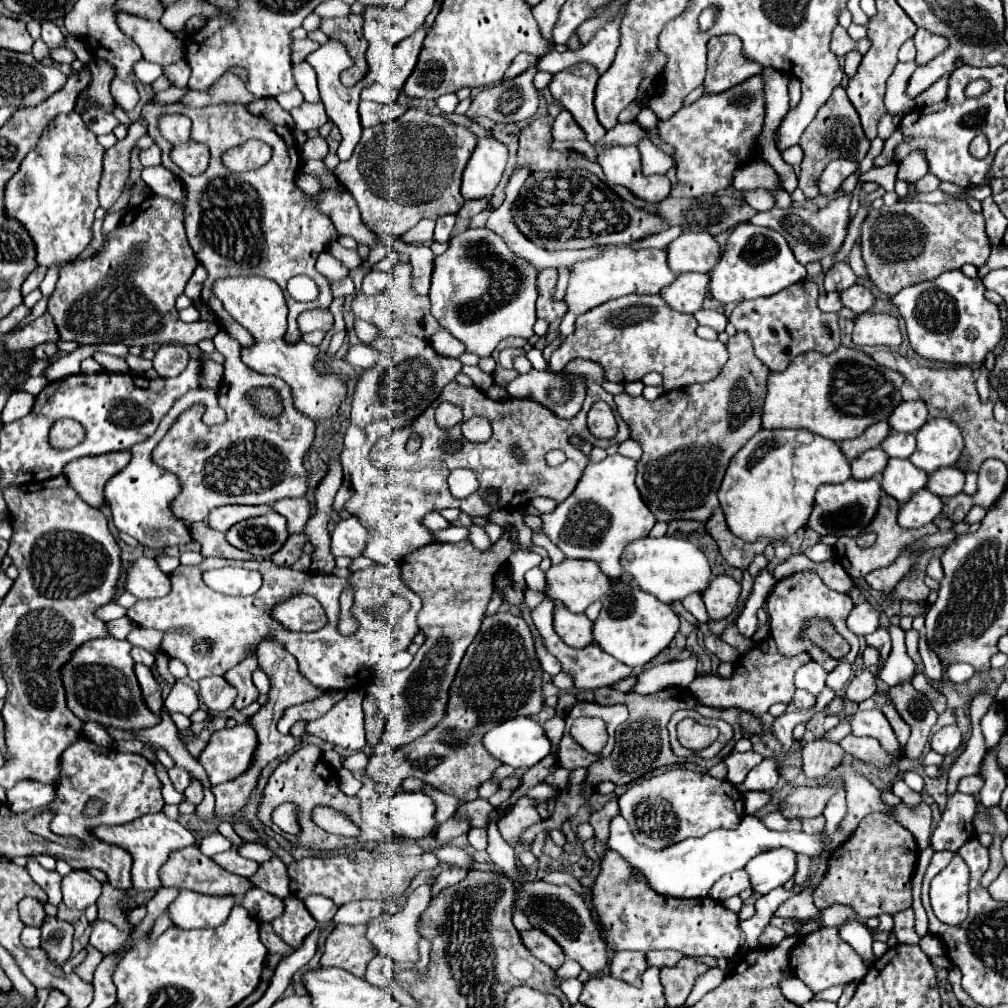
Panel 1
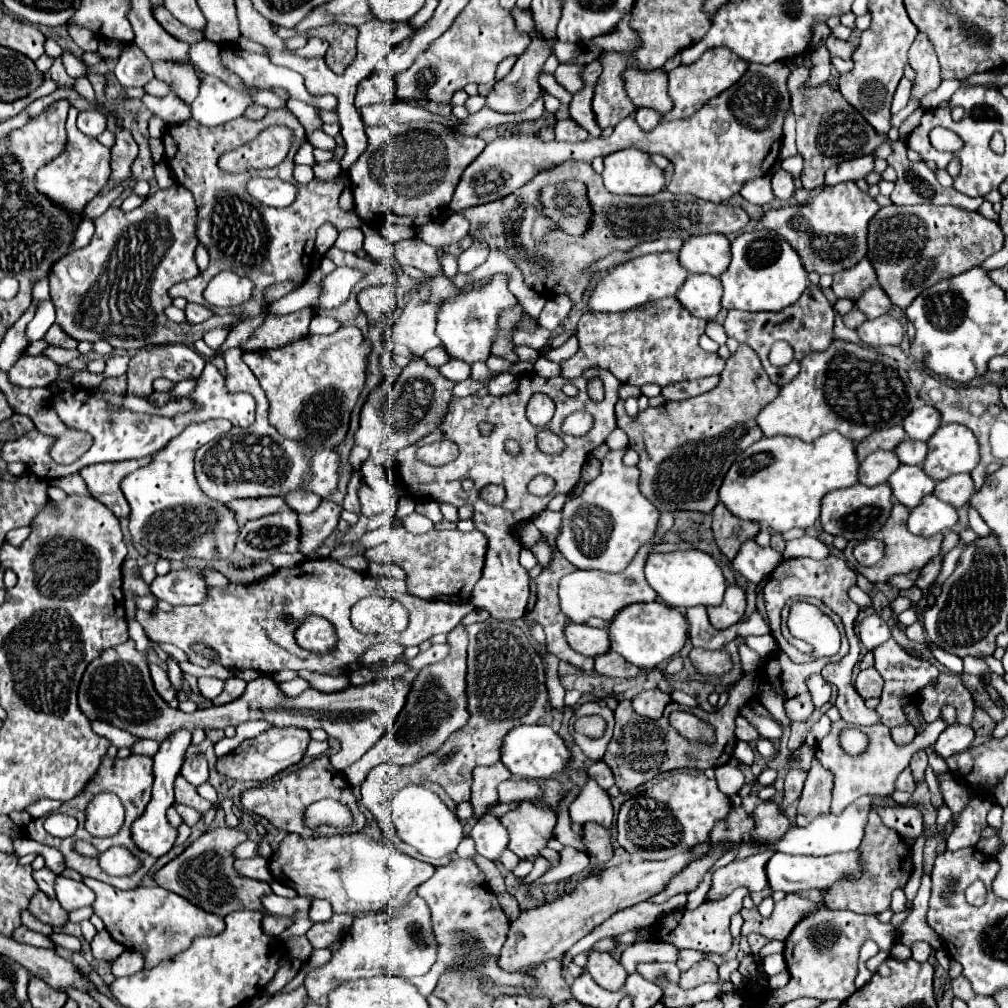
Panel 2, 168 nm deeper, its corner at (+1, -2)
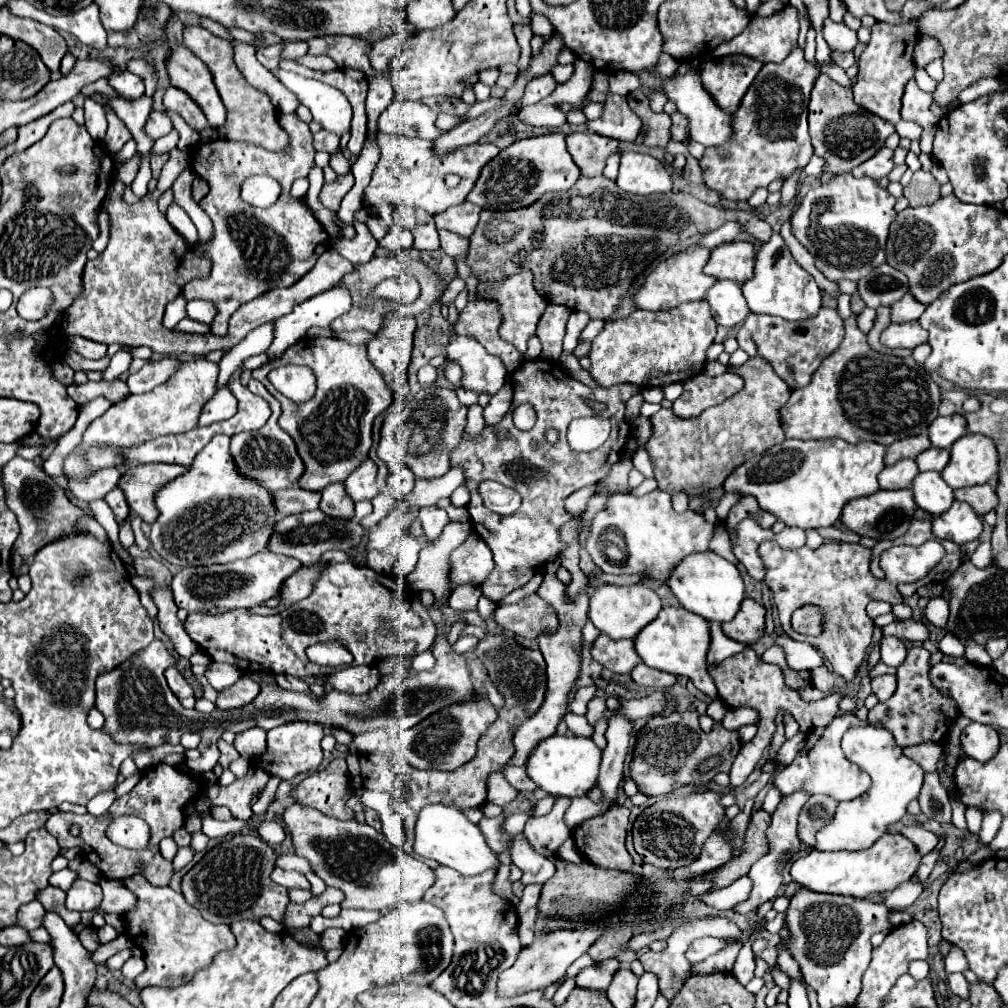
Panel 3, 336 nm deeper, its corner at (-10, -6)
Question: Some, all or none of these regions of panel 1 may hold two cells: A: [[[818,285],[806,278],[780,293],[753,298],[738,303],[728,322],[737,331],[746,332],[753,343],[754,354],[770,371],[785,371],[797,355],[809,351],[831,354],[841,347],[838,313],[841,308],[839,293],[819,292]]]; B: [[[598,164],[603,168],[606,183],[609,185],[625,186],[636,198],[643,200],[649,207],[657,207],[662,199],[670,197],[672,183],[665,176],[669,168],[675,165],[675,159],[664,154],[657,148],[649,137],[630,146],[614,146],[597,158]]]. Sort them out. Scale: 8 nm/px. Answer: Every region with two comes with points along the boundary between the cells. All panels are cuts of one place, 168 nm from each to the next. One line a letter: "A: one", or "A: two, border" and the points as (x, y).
A: two, border (819, 293), (816, 304), (825, 312), (837, 313)
B: two, border (636, 144), (640, 155), (641, 171), (648, 175), (664, 175)

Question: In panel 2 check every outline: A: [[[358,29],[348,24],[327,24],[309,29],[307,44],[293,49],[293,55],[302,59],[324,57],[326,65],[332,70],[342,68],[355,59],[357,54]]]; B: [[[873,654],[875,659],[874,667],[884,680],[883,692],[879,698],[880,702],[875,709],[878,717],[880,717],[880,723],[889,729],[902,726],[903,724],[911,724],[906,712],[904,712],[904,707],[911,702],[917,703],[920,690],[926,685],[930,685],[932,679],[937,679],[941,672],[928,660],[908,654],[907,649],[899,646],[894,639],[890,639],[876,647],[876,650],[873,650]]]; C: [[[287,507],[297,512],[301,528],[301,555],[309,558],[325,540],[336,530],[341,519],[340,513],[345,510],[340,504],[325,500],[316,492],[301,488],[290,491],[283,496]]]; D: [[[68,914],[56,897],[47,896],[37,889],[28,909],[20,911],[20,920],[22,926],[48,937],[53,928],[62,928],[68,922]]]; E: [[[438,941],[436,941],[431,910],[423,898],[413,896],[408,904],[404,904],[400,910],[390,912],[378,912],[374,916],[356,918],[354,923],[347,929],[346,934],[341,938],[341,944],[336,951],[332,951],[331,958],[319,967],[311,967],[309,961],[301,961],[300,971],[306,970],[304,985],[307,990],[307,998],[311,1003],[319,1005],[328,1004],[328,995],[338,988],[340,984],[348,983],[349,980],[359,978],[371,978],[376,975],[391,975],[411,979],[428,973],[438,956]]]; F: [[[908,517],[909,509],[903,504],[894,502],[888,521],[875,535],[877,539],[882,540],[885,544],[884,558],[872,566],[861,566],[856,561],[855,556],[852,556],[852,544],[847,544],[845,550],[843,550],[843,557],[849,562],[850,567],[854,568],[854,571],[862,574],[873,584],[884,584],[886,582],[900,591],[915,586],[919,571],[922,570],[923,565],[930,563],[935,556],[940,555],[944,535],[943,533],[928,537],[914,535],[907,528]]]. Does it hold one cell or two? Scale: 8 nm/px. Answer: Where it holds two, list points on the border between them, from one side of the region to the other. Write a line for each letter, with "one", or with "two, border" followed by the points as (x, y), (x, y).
A: two, border (307, 38), (319, 37), (327, 43), (328, 46), (324, 56)
B: one
C: two, border (322, 498), (314, 509), (298, 515)
D: two, border (26, 909), (39, 920), (53, 927)
E: one
F: two, border (918, 571), (913, 570), (894, 575), (889, 582)

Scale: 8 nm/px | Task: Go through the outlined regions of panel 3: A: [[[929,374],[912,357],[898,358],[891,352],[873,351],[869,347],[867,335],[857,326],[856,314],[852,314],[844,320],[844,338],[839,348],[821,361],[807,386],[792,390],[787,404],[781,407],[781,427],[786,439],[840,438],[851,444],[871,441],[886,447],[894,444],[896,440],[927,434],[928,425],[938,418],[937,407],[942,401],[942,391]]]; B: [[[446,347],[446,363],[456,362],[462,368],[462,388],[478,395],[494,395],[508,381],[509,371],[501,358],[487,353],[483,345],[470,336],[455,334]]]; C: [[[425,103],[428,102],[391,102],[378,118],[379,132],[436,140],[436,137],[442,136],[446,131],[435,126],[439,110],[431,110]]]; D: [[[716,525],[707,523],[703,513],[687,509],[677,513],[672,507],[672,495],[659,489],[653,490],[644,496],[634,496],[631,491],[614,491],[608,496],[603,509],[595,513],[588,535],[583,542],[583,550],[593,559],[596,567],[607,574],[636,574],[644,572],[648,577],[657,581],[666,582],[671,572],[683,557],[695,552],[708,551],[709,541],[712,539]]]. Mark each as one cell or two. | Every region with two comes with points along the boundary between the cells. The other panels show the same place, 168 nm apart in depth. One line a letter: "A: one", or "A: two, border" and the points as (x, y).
A: one
B: one
C: one
D: one

